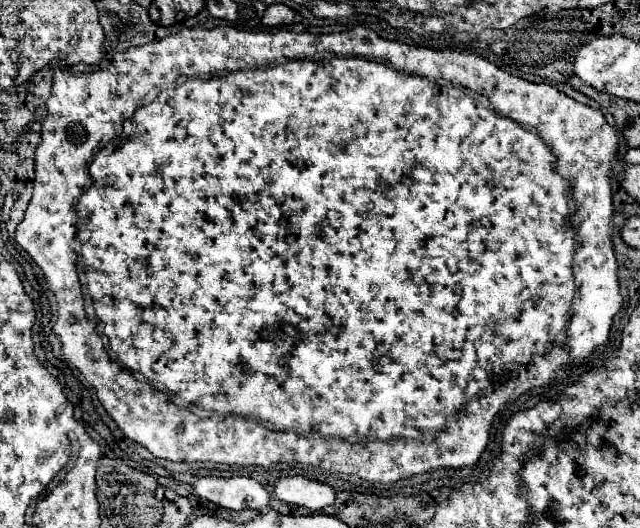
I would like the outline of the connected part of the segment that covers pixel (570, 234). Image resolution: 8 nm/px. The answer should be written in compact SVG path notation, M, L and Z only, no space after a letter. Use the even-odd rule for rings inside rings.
M216 27L216 29L182 29L182 31L178 31L178 33L174 33L174 35L168 35L168 37L164 37L164 39L162 39L162 41L154 41L154 43L148 43L148 45L138 45L138 47L130 47L130 49L126 49L126 51L122 51L122 53L116 53L116 55L114 55L114 59L112 59L112 63L110 63L110 65L108 65L108 67L106 67L106 69L100 69L100 71L94 71L94 73L78 73L78 75L70 75L70 73L66 73L66 71L60 71L60 69L56 69L56 71L54 71L54 85L52 85L52 95L50 95L50 97L48 97L48 101L46 101L46 109L48 109L48 115L46 115L46 119L44 119L44 123L42 123L42 139L40 139L40 145L38 145L38 147L36 147L36 157L34 157L34 163L36 163L36 177L34 177L34 195L32 195L32 199L30 199L30 205L28 205L28 209L26 209L26 215L24 215L24 221L22 221L22 223L20 223L20 225L18 225L18 229L16 229L16 241L18 241L18 245L20 245L20 247L22 247L22 249L24 249L24 251L26 251L26 253L28 253L28 255L32 255L32 259L34 259L34 261L36 261L36 265L38 265L38 267L40 267L40 269L42 269L42 271L44 271L44 275L46 275L46 281L48 281L48 285L50 285L50 289L52 289L52 291L54 291L54 295L56 295L56 299L58 299L58 319L56 319L56 323L54 323L54 327L52 327L52 329L54 329L54 333L56 333L56 335L60 335L60 341L62 341L62 353L64 353L64 357L66 357L66 359L68 359L68 361L70 361L70 363L72 363L72 365L74 365L74 367L78 367L78 371L80 371L80 373L82 373L82 375L84 375L84 377L86 377L86 381L88 381L88 383L90 383L90 385L94 385L94 389L96 389L96 393L98 393L98 399L100 399L100 403L102 403L102 405L104 405L104 409L106 409L106 411L108 411L108 415L110 415L110 417L112 417L112 419L114 419L114 421L116 421L116 425L118 425L118 427L120 427L120 429L122 429L122 433L124 433L124 435L126 435L126 437L128 437L128 439L132 439L132 441L136 441L136 443L140 443L140 445L144 445L144 447L146 447L146 449L148 449L148 451L150 451L150 453L156 453L156 457L160 457L160 459L172 459L172 461L214 461L214 463L226 463L226 465L246 465L246 467L248 467L248 465L262 465L262 467L268 467L268 465L274 465L274 463L282 463L282 461L286 461L286 463L292 463L292 461L296 461L296 463L306 463L306 465L318 465L318 467L324 467L324 469L328 469L328 471L336 471L336 473L346 473L346 475L358 475L358 477L362 477L362 479L366 479L366 481L370 481L370 482L373 482L373 483L395 483L395 482L397 482L397 481L400 481L400 480L402 480L402 479L406 479L406 478L408 478L408 477L412 477L412 475L416 475L416 471L430 471L430 469L440 469L440 467L466 467L466 465L474 465L474 463L476 463L476 461L478 461L478 459L480 459L480 455L482 455L482 451L484 451L484 449L486 449L486 445L488 445L488 441L489 441L489 437L490 437L490 429L491 429L491 425L492 425L492 423L493 423L493 421L494 421L494 419L495 419L495 417L496 417L496 415L498 415L498 417L514 417L514 413L528 413L528 409L534 409L534 407L536 407L536 405L538 405L538 397L546 397L546 391L548 391L548 383L558 383L558 381L564 381L564 383L566 383L566 385L576 385L576 383L578 383L578 381L580 381L580 379L582 379L582 377L584 377L584 375L586 375L586 373L587 373L587 372L588 372L588 371L590 371L590 370L592 370L592 369L593 369L593 368L597 368L597 367L600 367L600 366L601 366L601 365L602 365L602 363L601 363L601 362L602 362L602 361L601 361L601 360L594 360L594 357L593 357L593 359L592 359L592 354L593 354L593 353L594 353L594 349L596 349L596 347L598 347L598 345L604 345L604 343L607 343L607 342L608 342L608 335L610 335L610 330L611 330L611 327L612 327L612 319L614 319L614 315L616 315L616 313L618 313L618 311L620 311L620 307L622 307L622 297L620 297L620 291L618 291L618 277L616 277L616 271L618 271L618 265L616 265L616 255L614 255L614 249L612 249L612 241L610 241L610 233L612 233L612 189L610 189L610 165L612 165L612 159L614 159L614 155L616 155L616 147L618 147L618 137L616 137L616 131L614 131L614 127L612 127L612 125L608 125L608 123L606 123L606 119L604 119L604 115L602 115L602 111L600 111L600 109L592 109L592 107L588 107L588 105L582 105L582 103L578 103L578 101L574 101L574 99L570 99L570 97L568 97L568 95L564 95L564 93L560 93L560 91L558 91L558 89L556 89L556 87L552 87L552 85L536 85L536 83L528 83L528 81L524 81L524 79L520 79L520 77L512 77L512 75L508 75L508 73L504 73L504 71L502 71L502 69L498 69L498 67L496 67L496 65L494 65L494 63L490 63L490 61L486 61L486 59L484 59L484 57L480 57L480 55L476 55L476 53L460 53L460 57L458 57L458 55L456 55L456 53L450 53L450 51L432 51L432 49L424 49L424 47L416 47L416 45L406 45L406 43L400 43L400 41L388 41L388 39L382 39L382 37L378 37L378 35L376 35L376 33L374 33L374 31L372 31L372 29L366 29L366 27L354 27L354 29L350 29L350 31L344 31L344 33L337 33L337 32L334 32L334 33L330 33L330 34L328 34L328 35L326 35L326 34L317 34L317 35L316 35L316 34L309 34L309 33L308 33L308 32L302 32L302 33L295 33L295 32L292 32L292 31L278 31L278 33L275 33L275 34L272 34L272 33L267 33L267 32L264 32L264 31L259 31L259 32L248 32L248 31L242 31L242 30L238 30L238 29L232 29L232 27ZM210 73L212 73L212 77L210 77L210 79L194 79L194 81L190 81L190 83L184 83L184 85L182 85L182 87L174 87L174 89L166 89L166 87L170 87L170 88L171 88L171 87L172 87L172 85L174 85L174 81L176 81L176 79L178 79L178 77L180 77L180 75L186 75L186 77L202 77L202 75L210 75ZM430 79L448 79L448 81L452 81L452 83L454 83L454 85L460 85L460 87L466 87L466 89L470 89L470 91L474 91L474 93L480 93L480 95L484 95L484 97L488 97L488 99L490 99L490 105L492 105L492 109L490 109L490 107L488 107L488 105L486 105L486 103L484 103L484 101L476 101L476 103L474 103L474 97L470 97L470 95L468 95L468 93L466 93L466 91L464 91L464 89L460 89L460 87L454 87L454 85L438 85L438 83L434 83L434 81L430 81ZM88 165L90 165L90 177L92 177L92 185L90 185L90 189L88 189L88 191L86 191L86 193L84 193L84 187L86 187L86 183L90 183L90 177L88 177ZM80 277L84 277L84 279L85 279L85 280L84 280L84 281L85 281L85 284L86 284L86 291L87 291L87 293L88 293L88 294L84 294L84 293L83 293L83 289L82 289L82 284L81 284L81 282L80 282ZM87 295L89 295L89 296L90 296L90 297L91 297L91 299L92 299L92 301L93 301L93 307L94 307L94 309L96 309L96 315L98 315L98 320L99 320L99 322L100 322L100 323L101 323L101 324L102 324L102 325L104 325L104 329L102 329L102 330L103 330L103 333L102 333L102 334L99 334L99 333L98 333L98 332L99 332L99 331L98 331L98 328L97 328L97 326L98 326L98 324L97 324L97 323L96 323L96 322L94 322L94 321L90 321L90 319L88 319L88 317L87 317L87 316L86 316L86 313L84 313L84 310L85 310L85 308L84 308L84 298L85 298L85 296L87 296ZM508 373L510 373L510 401L512 401L512 403L506 403L506 405L504 405L504 401L500 401L500 403L498 403L498 405L500 405L500 411L498 411L498 413L496 413L496 405L494 405L494 397L492 397L492 395L490 395L490 393L488 393L488 395L486 395L486 393L484 393L484 391L486 391L486 389L488 389L488 387L490 387L490 385L492 385L492 383L494 383L494 381L506 381L506 379L508 379ZM422 387L426 387L426 393L418 393L418 389L422 389ZM428 387L430 387L430 389L434 389L434 387L450 387L450 391L452 391L452 395L450 395L450 397L448 397L448 395L446 395L446 393L430 393L430 391L428 391ZM258 419L260 419L260 421L266 421L266 422L265 422L265 423L266 423L266 424L268 424L268 423L272 423L272 425L274 425L274 427L276 427L276 429L278 429L278 431L272 431L272 429L266 429L266 427L265 427L265 426L266 426L266 424L265 424L265 423L264 423L264 422L262 422L262 424L261 424L261 423L258 423Z

